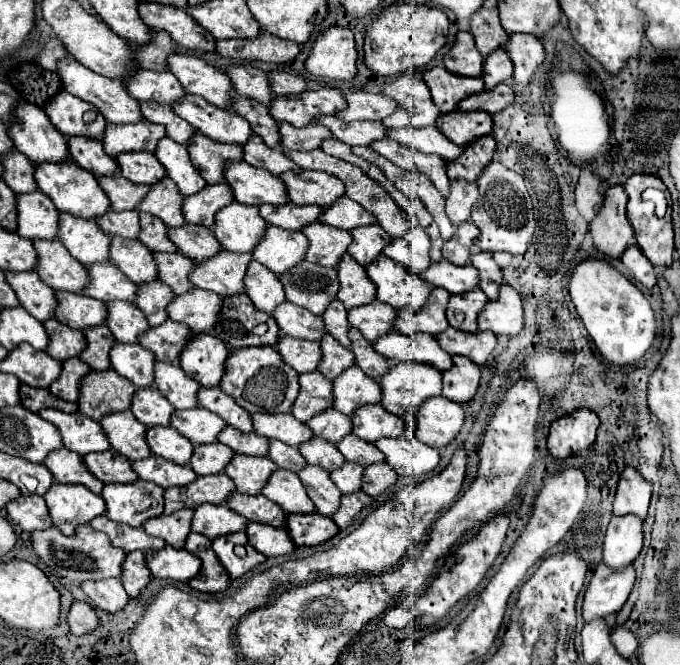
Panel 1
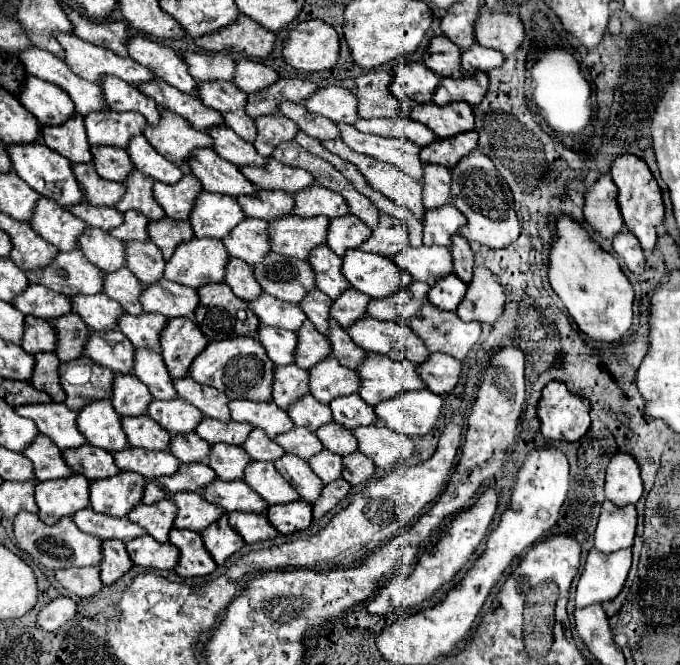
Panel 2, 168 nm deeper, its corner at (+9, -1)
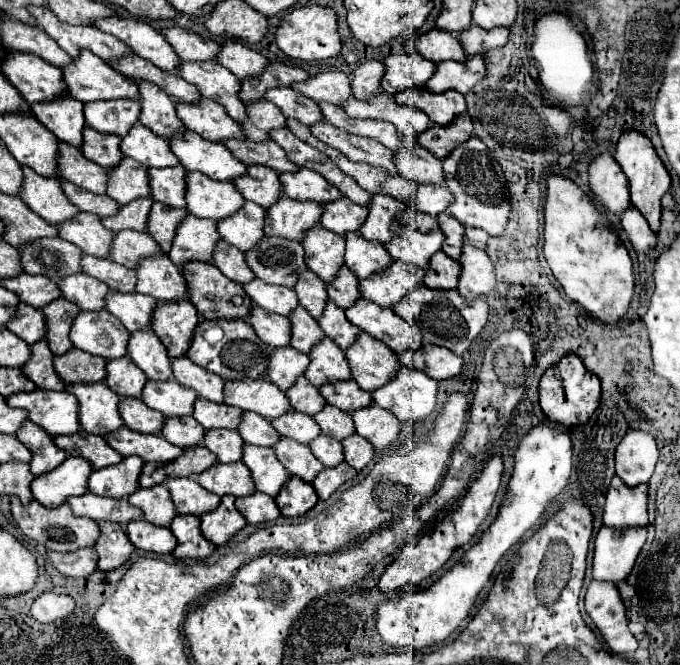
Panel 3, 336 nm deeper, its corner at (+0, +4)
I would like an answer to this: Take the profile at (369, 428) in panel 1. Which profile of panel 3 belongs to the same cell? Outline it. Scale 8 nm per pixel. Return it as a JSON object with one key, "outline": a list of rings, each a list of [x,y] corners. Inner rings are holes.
{"outline":[[[354,381],[332,383],[326,387],[320,387],[320,393],[328,405],[334,405],[348,413],[352,413],[356,409],[366,409],[374,403],[372,395],[368,391],[362,391]]]}

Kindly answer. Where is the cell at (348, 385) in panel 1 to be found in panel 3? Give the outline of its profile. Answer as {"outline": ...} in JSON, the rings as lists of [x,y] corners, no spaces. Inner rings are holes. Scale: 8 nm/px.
{"outline":[[[322,339],[322,343],[314,345],[314,349],[310,351],[310,365],[304,373],[304,377],[316,385],[328,385],[328,383],[336,383],[336,381],[350,381],[352,379],[352,371],[348,365],[348,359],[344,355],[344,351],[332,341],[332,339]]]}

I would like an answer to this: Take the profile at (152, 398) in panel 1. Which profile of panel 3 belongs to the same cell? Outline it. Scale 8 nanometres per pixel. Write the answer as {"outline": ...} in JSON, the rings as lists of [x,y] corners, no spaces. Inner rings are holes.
{"outline":[[[122,357],[116,361],[106,363],[106,385],[116,391],[122,399],[124,397],[142,397],[142,389],[146,385],[146,375],[142,369],[134,365],[130,357]]]}

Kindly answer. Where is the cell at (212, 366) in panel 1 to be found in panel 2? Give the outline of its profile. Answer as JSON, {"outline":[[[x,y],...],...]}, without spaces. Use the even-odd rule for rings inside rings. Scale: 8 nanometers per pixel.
{"outline":[[[189,318],[169,320],[165,332],[161,332],[161,356],[171,378],[183,378],[189,374],[193,358],[207,346],[207,338],[197,324]]]}

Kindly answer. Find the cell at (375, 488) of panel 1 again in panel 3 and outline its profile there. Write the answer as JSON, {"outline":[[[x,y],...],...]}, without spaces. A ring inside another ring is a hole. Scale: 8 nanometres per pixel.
{"outline":[[[352,435],[342,441],[346,463],[350,463],[356,471],[362,471],[374,459],[374,447],[360,435]]]}

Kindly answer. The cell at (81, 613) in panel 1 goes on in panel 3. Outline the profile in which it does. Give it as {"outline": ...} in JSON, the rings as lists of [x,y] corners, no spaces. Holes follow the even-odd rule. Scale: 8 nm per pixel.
{"outline":[[[42,593],[32,605],[32,617],[40,623],[54,623],[72,615],[76,603],[66,593]]]}

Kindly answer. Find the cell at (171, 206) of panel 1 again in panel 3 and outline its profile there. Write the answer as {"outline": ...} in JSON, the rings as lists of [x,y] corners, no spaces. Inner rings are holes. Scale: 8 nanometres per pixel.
{"outline":[[[124,157],[122,163],[110,169],[108,191],[106,191],[118,205],[126,205],[138,197],[150,197],[150,177],[148,167],[134,163],[134,159]]]}

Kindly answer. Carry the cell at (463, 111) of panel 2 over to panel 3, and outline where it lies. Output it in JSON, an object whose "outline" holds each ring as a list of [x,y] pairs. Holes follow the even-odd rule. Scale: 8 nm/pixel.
{"outline":[[[410,87],[410,91],[394,95],[394,101],[400,105],[412,105],[422,109],[430,117],[430,121],[442,127],[450,125],[462,111],[466,111],[464,95],[458,91],[444,91],[436,95],[424,87]]]}

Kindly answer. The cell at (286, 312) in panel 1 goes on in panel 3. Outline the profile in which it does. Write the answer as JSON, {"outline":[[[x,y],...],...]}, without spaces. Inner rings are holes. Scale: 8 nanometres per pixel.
{"outline":[[[252,279],[250,283],[246,283],[242,287],[244,287],[246,295],[254,301],[254,305],[258,305],[266,311],[288,317],[298,307],[298,295],[294,289],[268,285],[268,283],[262,283],[260,279]]]}

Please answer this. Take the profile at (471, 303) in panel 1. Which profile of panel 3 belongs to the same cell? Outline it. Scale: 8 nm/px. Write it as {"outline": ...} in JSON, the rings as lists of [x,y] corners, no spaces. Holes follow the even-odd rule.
{"outline":[[[438,253],[434,255],[434,259],[430,261],[430,271],[426,273],[424,285],[430,289],[442,289],[442,291],[450,291],[458,287],[458,277],[460,277],[460,265],[454,263],[454,259],[450,259],[446,253]]]}

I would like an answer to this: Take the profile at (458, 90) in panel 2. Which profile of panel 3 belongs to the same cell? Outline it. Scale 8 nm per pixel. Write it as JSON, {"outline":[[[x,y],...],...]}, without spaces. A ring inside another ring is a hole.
{"outline":[[[482,55],[466,59],[466,63],[440,63],[438,75],[426,85],[428,91],[442,93],[448,89],[460,91],[462,95],[470,93],[486,77],[486,63]]]}

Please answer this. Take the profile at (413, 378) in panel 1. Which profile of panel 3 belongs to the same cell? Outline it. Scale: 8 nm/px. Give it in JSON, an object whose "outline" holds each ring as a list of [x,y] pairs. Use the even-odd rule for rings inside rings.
{"outline":[[[360,333],[358,341],[346,351],[346,357],[350,361],[354,381],[370,393],[384,387],[402,369],[400,357],[386,347],[386,343],[380,343],[366,333]]]}

